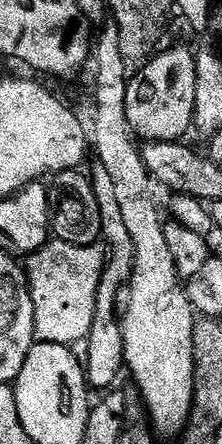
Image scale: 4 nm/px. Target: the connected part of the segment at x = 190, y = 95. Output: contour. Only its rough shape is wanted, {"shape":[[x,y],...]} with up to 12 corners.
{"shape":[[192,49],[156,53],[130,77],[127,120],[142,141],[193,122]]}

